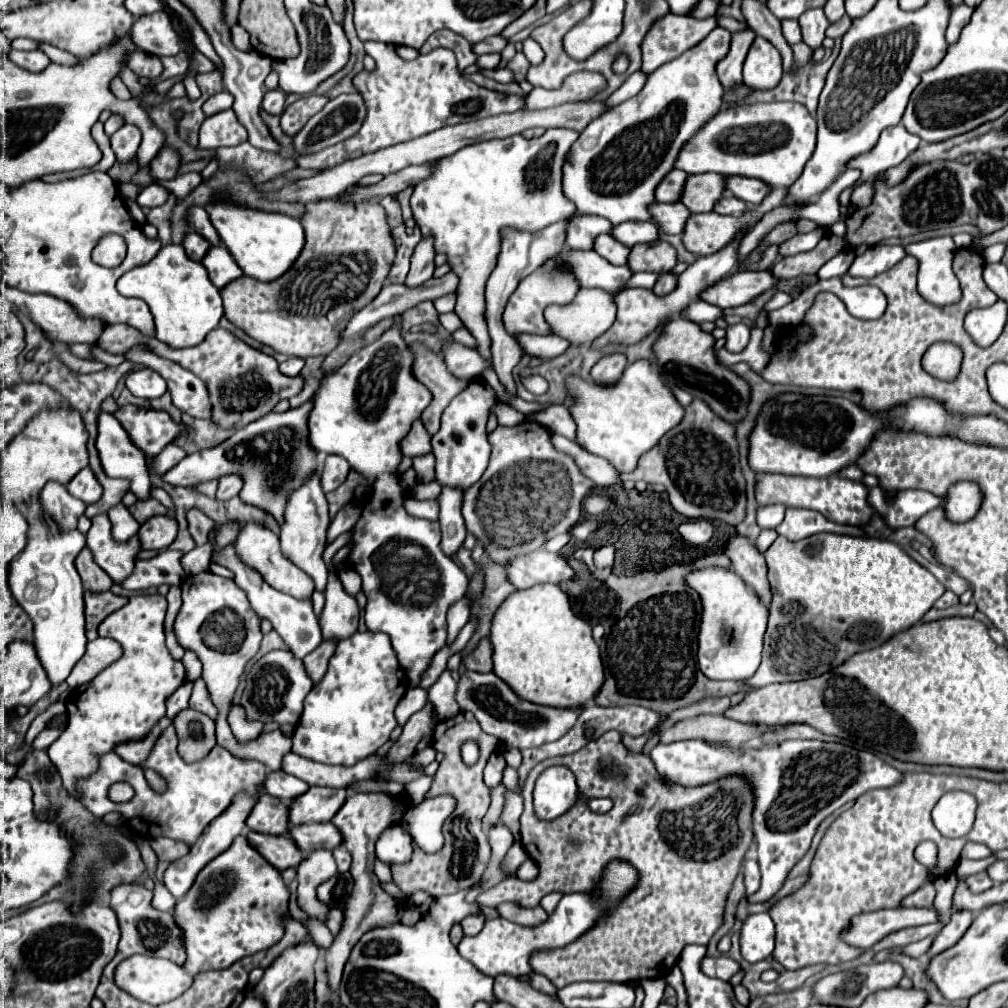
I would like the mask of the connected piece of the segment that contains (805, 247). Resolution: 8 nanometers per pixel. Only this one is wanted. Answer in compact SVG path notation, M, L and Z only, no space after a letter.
M818 228L818 230L808 232L808 234L796 234L780 246L780 254L782 256L794 256L794 254L800 254L800 252L810 252L810 250L816 248L816 244L820 242L820 238L824 234L826 234L824 228Z

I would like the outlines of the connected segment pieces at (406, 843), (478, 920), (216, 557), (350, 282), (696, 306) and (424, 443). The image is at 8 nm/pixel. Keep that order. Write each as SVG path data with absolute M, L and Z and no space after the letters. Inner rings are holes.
M394 824L386 828L380 834L380 840L376 842L376 856L380 862L392 866L392 864L408 864L414 854L412 838L404 832L400 824Z
M480 912L480 914L470 914L470 916L466 916L460 924L462 924L466 936L476 936L476 934L484 928L484 922L486 922L486 916Z
M214 526L208 532L208 544L212 546L212 560L234 572L234 582L240 588L244 588L254 612L260 618L268 618L272 622L272 628L282 636L282 640L296 654L296 658L304 658L306 654L310 654L322 642L322 628L318 624L318 618L312 612L312 602L310 600L296 600L288 594L282 594L282 592L274 590L254 568L248 568L248 564L244 564L240 560L238 552L236 552L236 544L228 544L224 548L218 548L216 546L216 536L218 536L218 526Z
M318 200L306 204L306 214L302 216L302 226L306 230L306 246L296 260L292 272L280 276L272 284L264 284L256 278L242 276L224 288L224 314L226 318L242 328L254 340L272 346L276 352L310 358L310 356L328 356L338 344L340 336L348 324L348 318L370 304L374 296L380 292L384 278L394 262L394 242L386 224L386 212L378 202L368 204L332 204L332 200ZM322 296L330 298L330 310L322 316Z
M696 300L694 304L690 304L690 308L686 308L686 312L682 312L682 316L692 318L694 322L702 324L702 322L706 322L706 320L716 322L718 318L722 318L722 312L724 312L724 310L716 308L714 304L708 304L708 302L704 302L704 300Z
M416 420L412 424L412 430L408 432L408 436L404 438L404 444L402 444L402 452L404 456L410 456L410 458L416 458L416 456L426 456L432 452L432 444L430 444L430 434L424 430L422 422Z

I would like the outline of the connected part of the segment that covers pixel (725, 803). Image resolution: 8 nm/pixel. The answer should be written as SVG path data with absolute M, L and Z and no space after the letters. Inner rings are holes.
M604 732L602 736L598 736L596 740L590 740L584 748L580 748L580 750L574 752L574 754L556 756L556 758L546 758L546 760L542 760L540 764L536 764L536 766L530 770L528 778L524 780L522 798L524 798L524 812L522 812L522 818L520 818L520 824L522 824L522 828L520 828L520 840L522 840L522 846L524 846L524 850L528 852L528 856L530 856L534 862L538 862L540 874L538 874L538 878L536 878L534 882L522 882L522 880L518 880L518 878L508 878L508 880L504 880L504 882L496 884L496 886L490 888L490 890L484 890L484 892L478 896L478 900L476 900L480 906L492 906L492 908L494 908L494 906L498 906L498 904L502 904L502 902L512 902L512 904L520 904L520 906L524 906L524 908L534 908L534 906L538 906L540 900L542 900L546 894L550 894L550 892L560 892L560 894L584 892L584 890L592 888L592 884L600 878L600 872L604 870L604 864L608 864L608 862L614 860L614 858L628 860L630 864L634 864L634 866L640 870L640 884L636 886L636 890L628 896L628 900L624 900L624 904L620 904L620 908L616 910L616 914L608 916L608 920L602 922L602 926L592 928L592 932L586 932L584 936L580 936L580 940L572 942L570 946L566 946L566 948L562 948L562 950L546 952L546 962L532 962L532 968L536 968L538 974L544 974L546 978L550 978L552 984L556 984L556 988L564 988L566 984L580 982L580 980L638 982L638 980L644 980L644 978L650 978L650 976L664 976L664 974L668 974L668 972L672 970L672 966L676 964L676 960L678 960L678 956L680 956L680 952L682 952L682 948L684 948L686 944L708 944L710 938L714 936L714 932L724 924L724 910L726 910L728 894L730 894L730 890L732 890L732 884L734 884L736 876L740 874L740 868L742 868L742 862L744 862L744 854L748 852L750 844L754 842L754 836L752 836L752 840L746 840L746 830L750 830L750 826L752 826L752 812L754 812L754 802L756 802L756 798L754 798L754 788L752 788L752 784L750 784L744 776L740 776L740 774L728 774L728 776L722 776L722 778L718 778L718 780L714 780L714 782L700 784L700 786L694 786L694 788L680 786L680 784L672 784L672 782L666 782L666 780L658 774L658 770L656 770L656 766L654 766L654 762L650 760L648 754L642 754L642 752L636 754L636 752L628 750L628 748L622 744L620 732ZM554 764L564 764L564 766L568 766L568 768L574 772L576 784L578 784L578 788L580 788L580 792L582 792L584 798L610 798L610 800L614 802L612 810L606 812L606 814L594 814L594 812L588 812L588 808L580 806L580 808L572 808L572 812L566 812L564 816L560 816L560 820L552 820L552 822L536 820L534 808L532 808L534 782L536 782L538 774L540 774L544 768L554 766ZM736 840L746 840L746 842L736 842ZM734 842L736 842L736 844L734 844ZM720 844L734 844L734 852L720 852ZM716 852L720 852L720 858L716 858ZM712 858L716 858L716 862L714 862L716 868L714 868L714 870L708 868L708 862L712 862Z

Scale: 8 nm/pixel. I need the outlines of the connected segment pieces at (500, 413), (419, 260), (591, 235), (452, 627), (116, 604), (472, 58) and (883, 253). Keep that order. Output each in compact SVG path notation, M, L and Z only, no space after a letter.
M500 402L492 408L492 412L496 412L496 416L498 416L498 424L502 424L502 426L514 426L516 422L520 422L520 420L524 420L524 416L520 414L520 412L516 412L512 406L508 406L508 404L504 404L504 408L500 408Z
M422 238L420 244L416 246L416 250L414 250L412 268L410 268L408 276L406 276L404 286L418 288L426 280L430 280L432 272L434 272L434 256L436 256L436 252L432 248L432 238Z
M574 214L576 220L568 224L568 236L566 236L566 246L574 250L594 250L594 240L600 234L612 234L614 224L598 218L598 216L584 216L584 214Z
M466 598L456 602L452 606L452 612L448 612L448 646L456 640L458 632L464 628L464 624L470 620L470 610L468 610L468 604L466 604Z
M86 592L84 602L86 602L86 638L96 640L100 622L118 608L122 608L124 604L128 604L128 598L116 596L112 592L102 592L102 594Z
M446 32L446 36L444 36L444 46L448 46L448 48L454 50L460 72L462 72L466 66L476 64L476 60L478 60L478 56L476 56L474 50L472 50L472 44L470 44L468 40L464 40L464 36L460 36L460 34Z
M876 244L870 246L862 256L856 256L854 264L850 266L848 274L850 276L864 276L864 278L874 278L892 266L896 266L906 254L904 246L886 246L886 244Z

